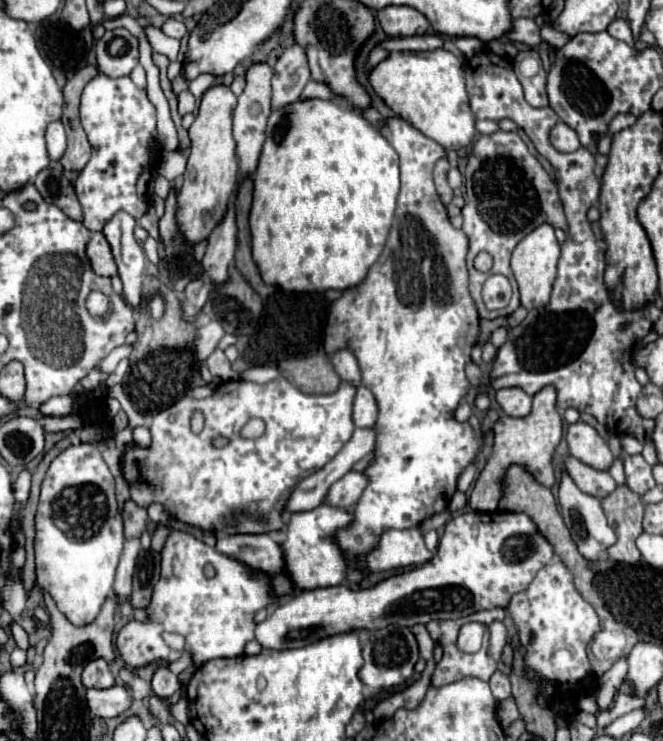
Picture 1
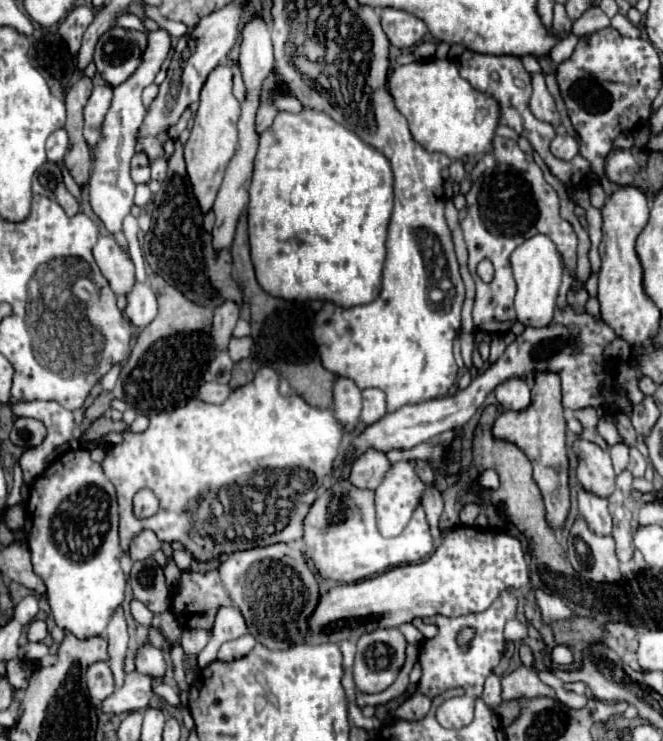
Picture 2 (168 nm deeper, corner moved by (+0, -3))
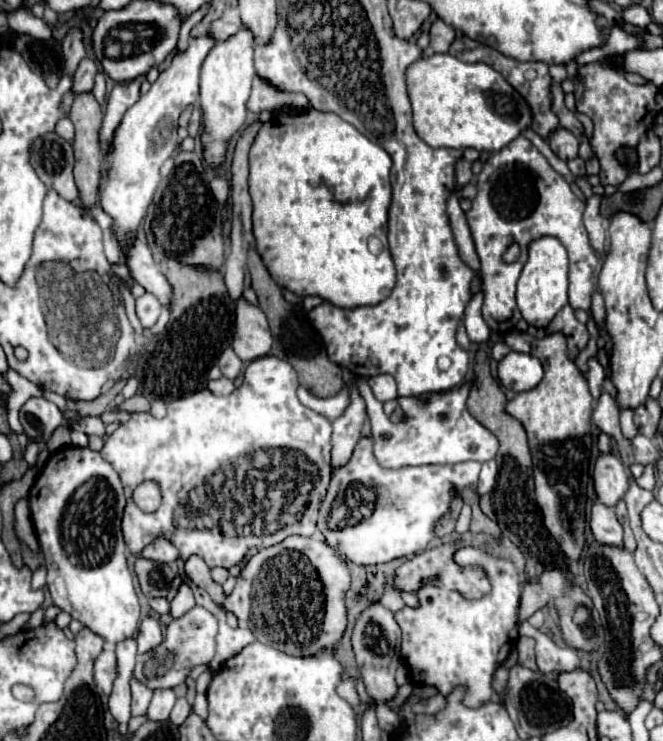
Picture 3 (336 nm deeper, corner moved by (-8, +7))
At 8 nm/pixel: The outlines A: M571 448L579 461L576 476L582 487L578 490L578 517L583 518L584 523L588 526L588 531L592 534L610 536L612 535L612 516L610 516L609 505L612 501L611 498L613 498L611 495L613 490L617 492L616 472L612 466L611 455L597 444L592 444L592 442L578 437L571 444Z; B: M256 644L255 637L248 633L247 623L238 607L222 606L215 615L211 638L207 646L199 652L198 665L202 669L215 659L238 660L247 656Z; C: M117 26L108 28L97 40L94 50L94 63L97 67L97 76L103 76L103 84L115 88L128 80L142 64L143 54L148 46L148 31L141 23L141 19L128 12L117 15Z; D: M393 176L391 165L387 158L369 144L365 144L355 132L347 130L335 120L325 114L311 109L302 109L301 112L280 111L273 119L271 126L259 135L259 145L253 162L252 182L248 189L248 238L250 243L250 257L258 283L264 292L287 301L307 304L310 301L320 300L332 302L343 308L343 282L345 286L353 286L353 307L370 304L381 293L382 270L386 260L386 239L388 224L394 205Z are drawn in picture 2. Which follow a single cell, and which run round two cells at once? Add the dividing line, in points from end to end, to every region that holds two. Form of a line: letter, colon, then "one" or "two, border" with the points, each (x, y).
A: two, border (581, 488), (594, 495), (610, 499)
B: two, border (247, 633), (227, 640), (218, 649), (215, 654), (216, 658)
C: two, border (117, 26), (132, 29), (147, 32)
D: one

